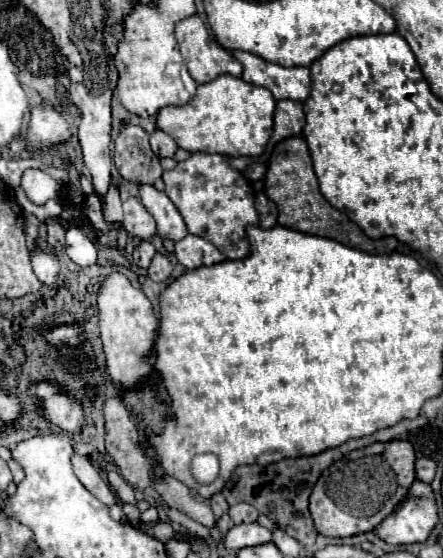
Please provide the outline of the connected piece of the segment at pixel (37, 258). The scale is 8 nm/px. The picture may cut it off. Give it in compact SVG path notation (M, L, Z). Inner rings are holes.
M36 249L36 253L32 255L32 267L34 267L34 273L38 275L38 279L42 283L52 283L56 279L56 273L60 269L58 265L58 259Z

